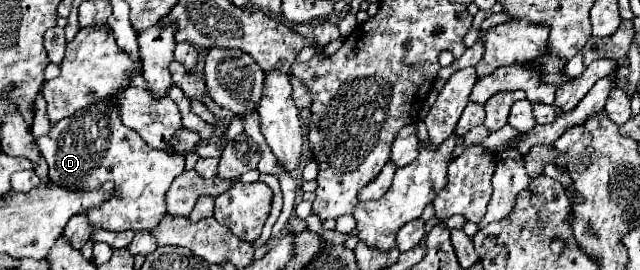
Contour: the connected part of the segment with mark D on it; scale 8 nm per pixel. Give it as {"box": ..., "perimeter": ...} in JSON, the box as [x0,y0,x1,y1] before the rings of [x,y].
{"box":[36,98,184,230],"perimeter":[[[114,98],[90,104],[78,114],[54,124],[48,136],[36,138],[36,144],[50,166],[48,176],[52,182],[70,190],[94,190],[94,186],[104,184],[104,178],[116,184],[114,198],[88,212],[94,228],[104,230],[154,230],[168,212],[164,198],[172,180],[184,172],[184,156],[146,146],[134,130],[122,124]]]}

